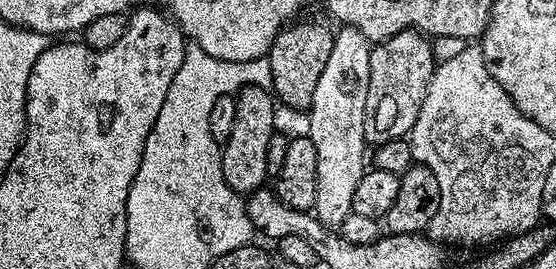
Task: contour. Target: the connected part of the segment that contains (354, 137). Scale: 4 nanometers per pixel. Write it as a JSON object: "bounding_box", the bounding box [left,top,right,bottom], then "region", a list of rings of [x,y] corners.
{"bounding_box":[306,25,372,227],"region":[[[351,25],[342,26],[335,33],[333,51],[329,51],[325,71],[321,71],[321,80],[313,90],[313,103],[309,110],[311,118],[306,129],[313,139],[313,147],[317,147],[317,199],[313,212],[320,223],[328,227],[342,226],[344,219],[352,212],[353,191],[357,191],[357,183],[361,183],[361,175],[365,171],[363,149],[368,148],[365,139],[365,99],[369,95],[369,55],[372,48],[372,42],[367,41],[361,31]]]}

